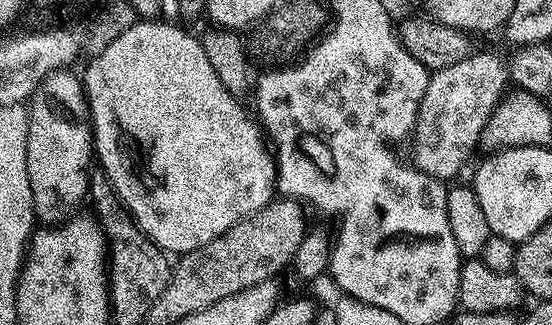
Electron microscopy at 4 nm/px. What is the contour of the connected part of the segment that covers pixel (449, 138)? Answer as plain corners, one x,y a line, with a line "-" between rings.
473,52
465,60
455,65
435,71
431,75
428,86
424,90
424,98
418,107
418,121
414,124
412,141
414,140
413,163
437,180
450,182
450,179
466,164
475,150
478,140
485,130
488,120
505,95
504,88
509,85
509,65
507,61
494,52

